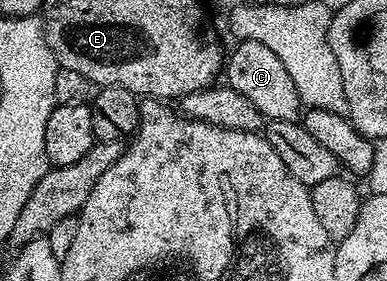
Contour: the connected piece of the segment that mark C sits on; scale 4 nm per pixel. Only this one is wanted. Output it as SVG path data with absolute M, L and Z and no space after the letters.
M240 40L238 44L232 53L230 50L225 61L226 84L249 99L267 121L299 121L305 106L293 78L289 76L289 71L285 71L285 63L281 63L281 59L277 59L265 43Z

